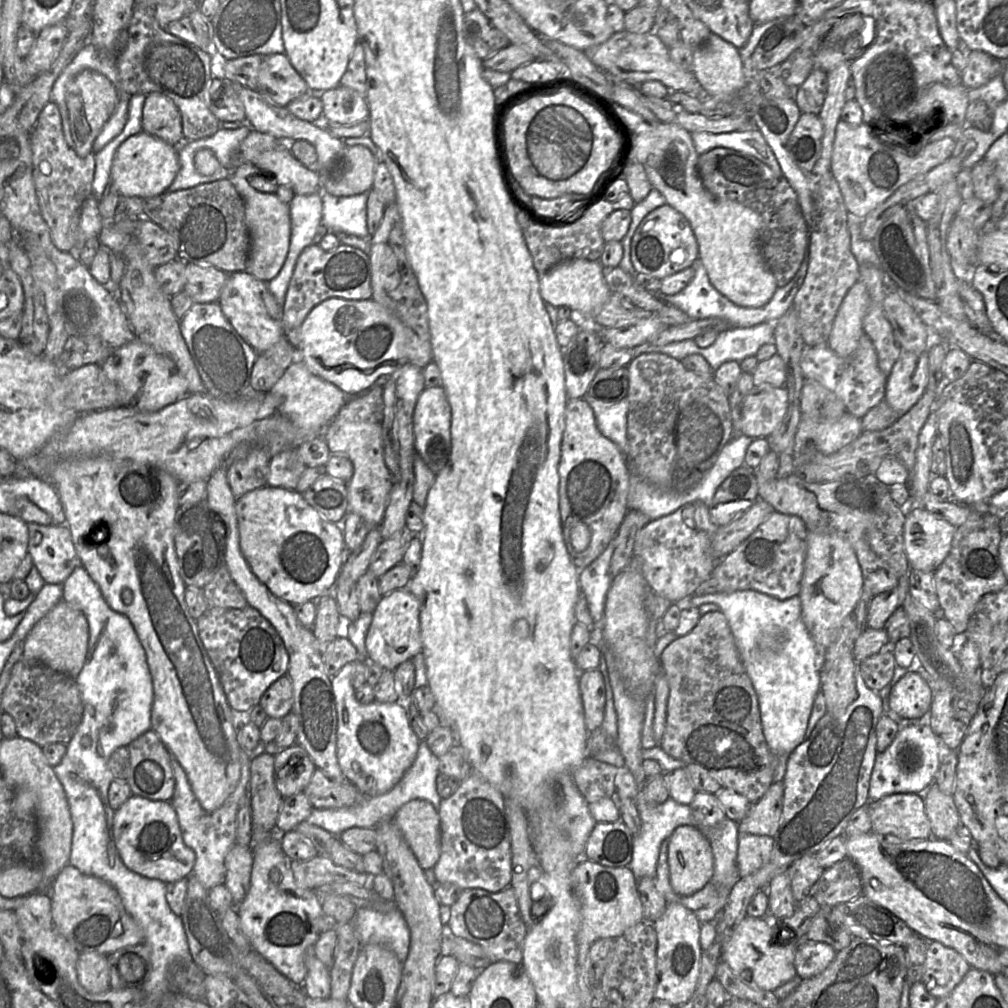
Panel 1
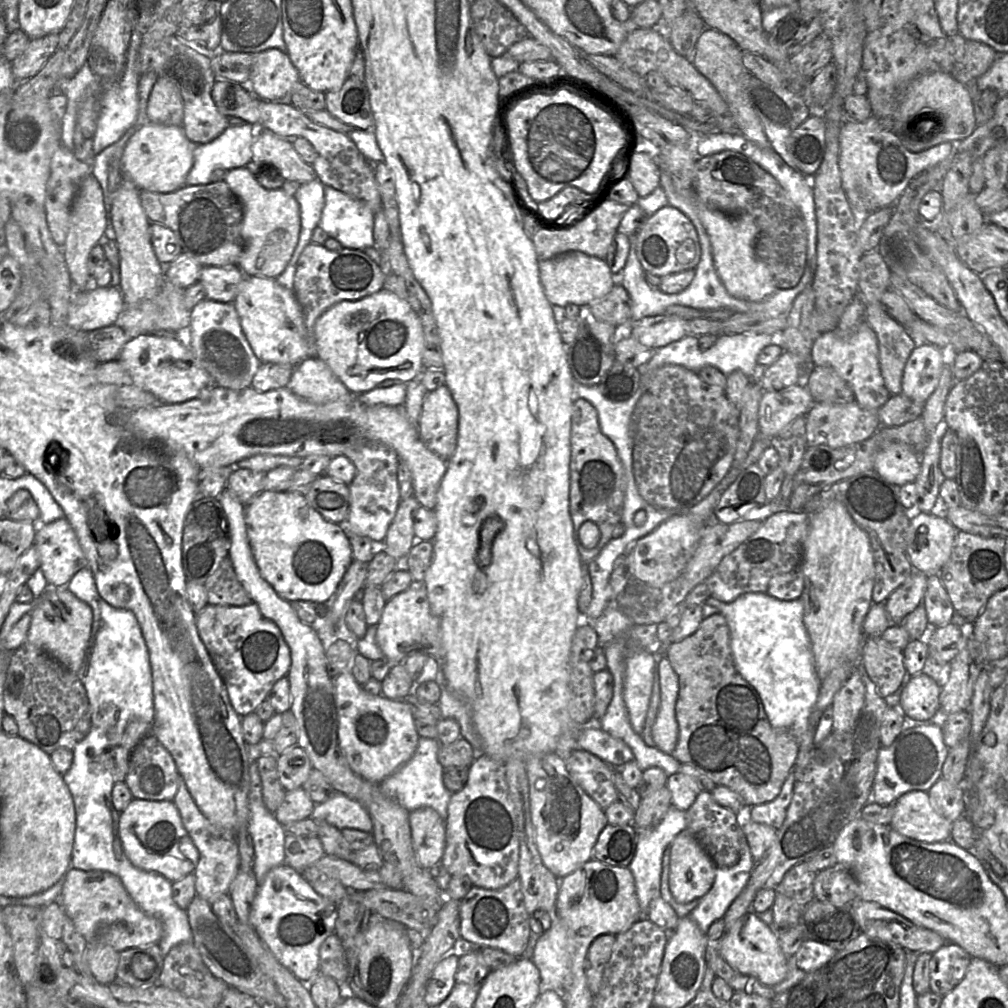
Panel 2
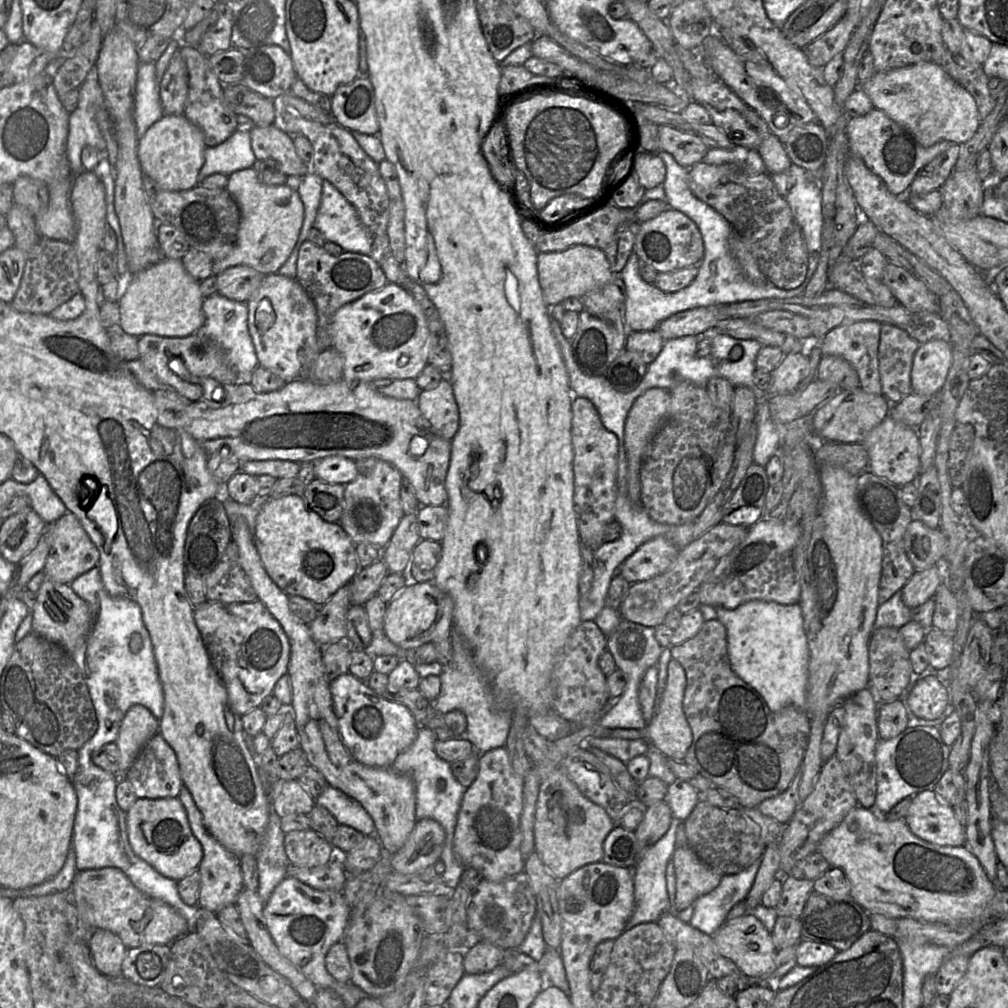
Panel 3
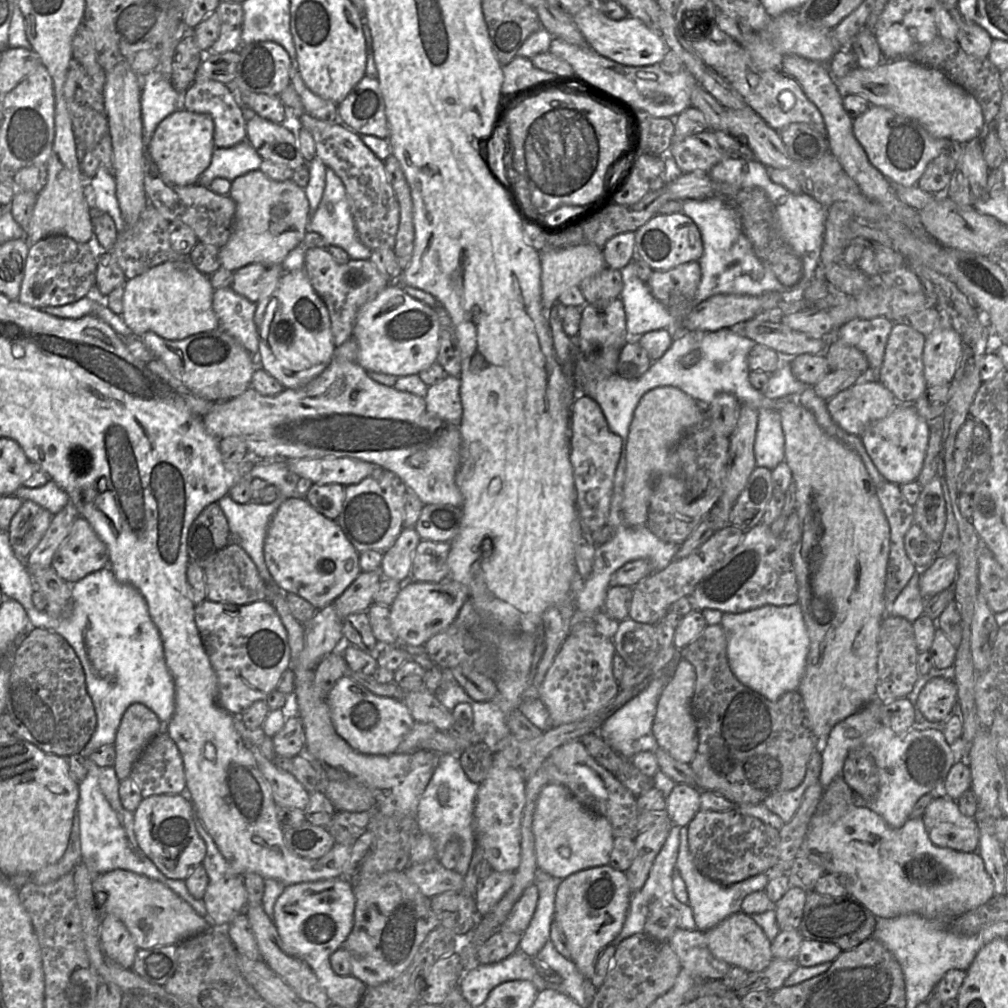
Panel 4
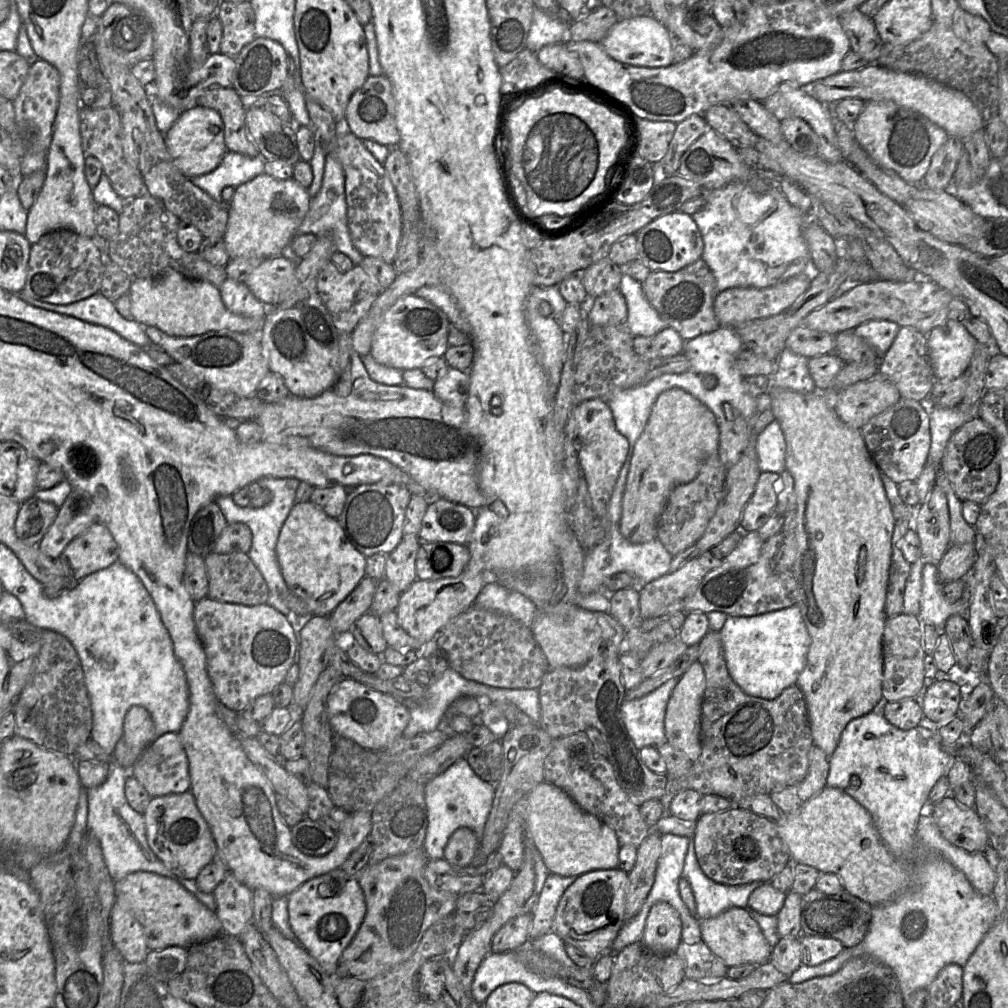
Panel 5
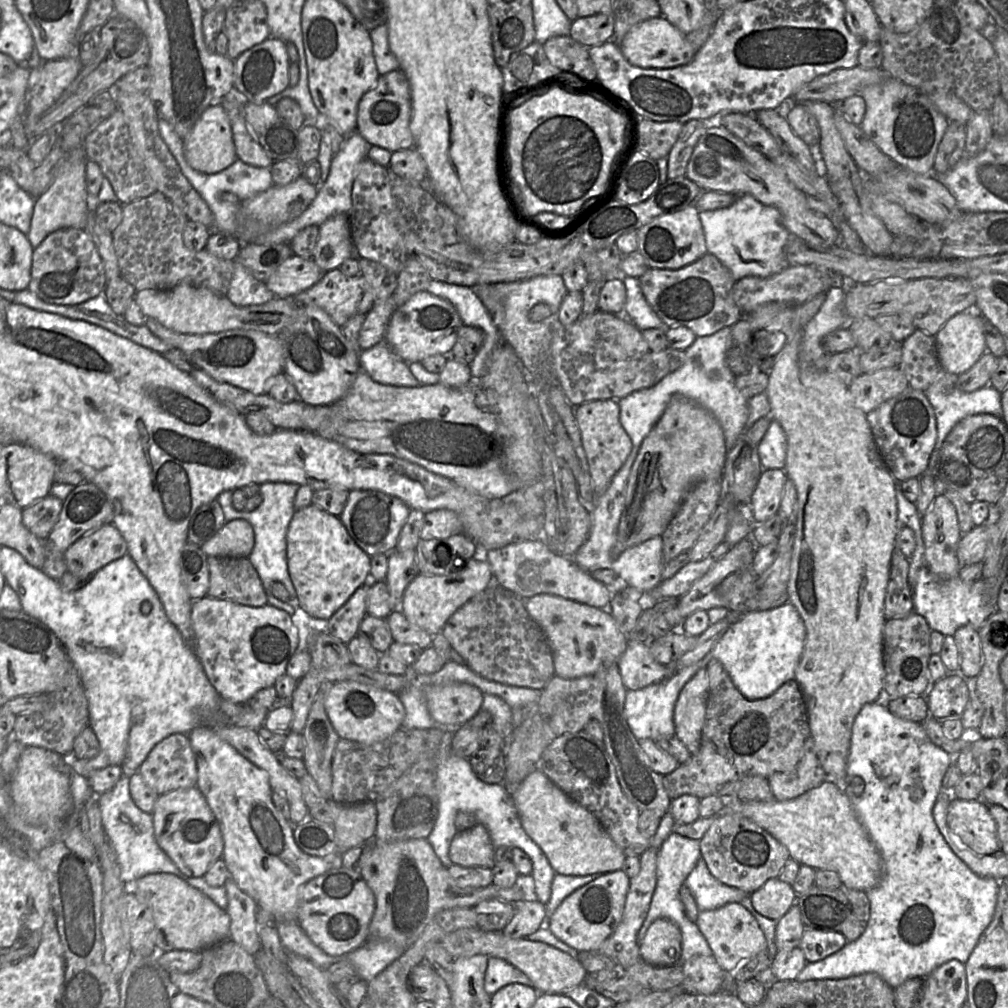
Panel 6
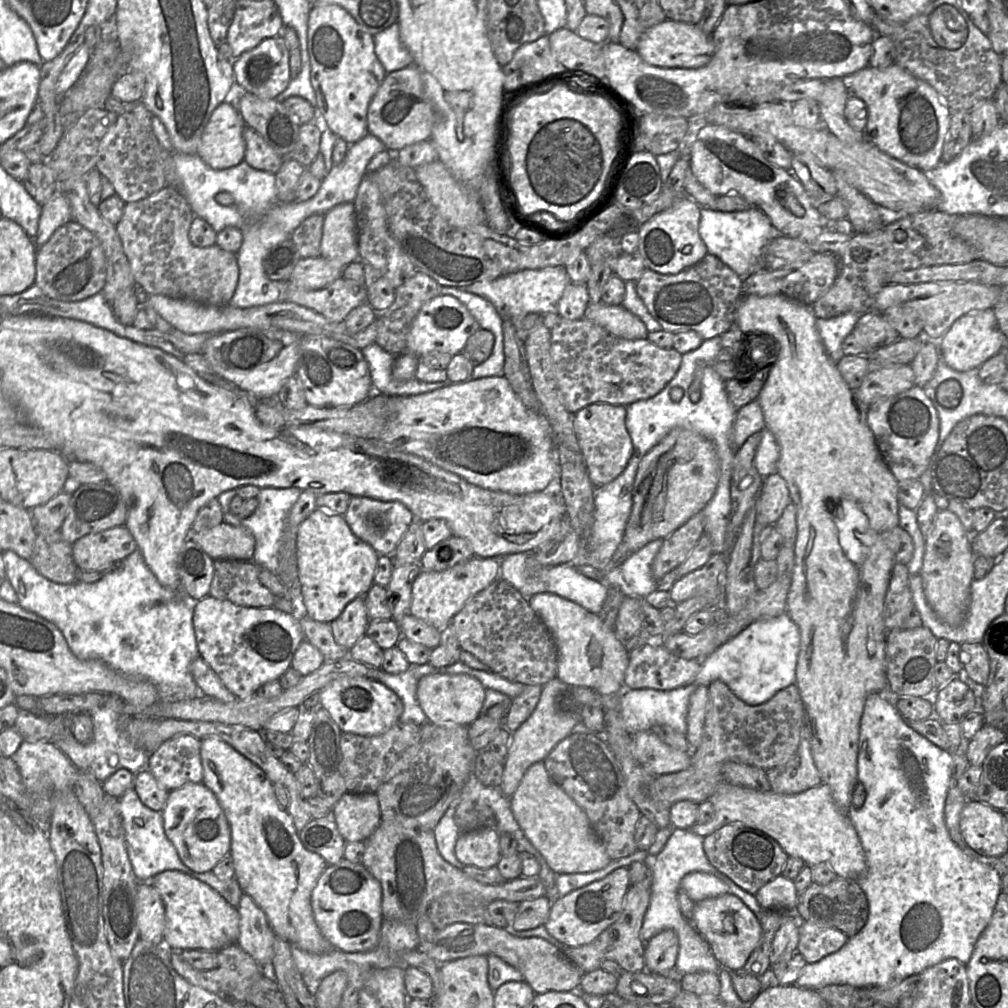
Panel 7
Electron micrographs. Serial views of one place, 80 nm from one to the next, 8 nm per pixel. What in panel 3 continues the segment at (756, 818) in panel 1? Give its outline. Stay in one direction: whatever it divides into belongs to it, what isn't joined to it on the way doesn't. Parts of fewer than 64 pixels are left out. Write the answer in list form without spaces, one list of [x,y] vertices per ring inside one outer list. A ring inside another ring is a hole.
[[[799,767],[789,787],[780,795],[761,802],[756,808],[764,815],[775,819],[785,825],[793,816],[799,806],[798,789],[802,778],[802,770]]]

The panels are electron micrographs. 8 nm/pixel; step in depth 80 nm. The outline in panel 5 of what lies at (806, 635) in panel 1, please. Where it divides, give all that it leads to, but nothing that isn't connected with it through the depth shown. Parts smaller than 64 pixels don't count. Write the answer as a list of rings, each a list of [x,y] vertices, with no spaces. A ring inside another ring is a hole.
[[[797,604],[783,608],[778,609],[770,612],[766,612],[763,614],[758,615],[752,615],[752,616],[729,616],[721,629],[720,632],[721,640],[723,644],[723,650],[724,650],[724,657],[727,665],[727,669],[729,671],[729,674],[733,681],[748,695],[764,698],[767,700],[773,700],[777,698],[784,689],[794,685],[797,683],[798,677],[800,673],[803,671],[806,660],[807,660],[807,654],[810,648],[811,644],[811,636],[808,632],[807,626],[803,620],[801,611]]]

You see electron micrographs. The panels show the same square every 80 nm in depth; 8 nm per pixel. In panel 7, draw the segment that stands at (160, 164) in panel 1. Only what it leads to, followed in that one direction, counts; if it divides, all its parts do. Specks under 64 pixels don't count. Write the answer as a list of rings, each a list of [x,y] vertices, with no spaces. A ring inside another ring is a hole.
[[[225,102],[219,104],[211,114],[195,154],[214,170],[223,170],[238,165],[244,161],[246,147],[243,131],[246,126],[238,109]]]

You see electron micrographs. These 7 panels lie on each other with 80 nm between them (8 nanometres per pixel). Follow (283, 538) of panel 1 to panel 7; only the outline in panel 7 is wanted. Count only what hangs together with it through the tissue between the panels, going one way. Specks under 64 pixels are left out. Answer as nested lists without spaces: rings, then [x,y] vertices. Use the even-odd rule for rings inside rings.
[[[316,508],[297,533],[299,593],[306,615],[325,623],[338,618],[348,603],[367,594],[374,583],[378,558],[369,544],[353,534],[343,515]]]

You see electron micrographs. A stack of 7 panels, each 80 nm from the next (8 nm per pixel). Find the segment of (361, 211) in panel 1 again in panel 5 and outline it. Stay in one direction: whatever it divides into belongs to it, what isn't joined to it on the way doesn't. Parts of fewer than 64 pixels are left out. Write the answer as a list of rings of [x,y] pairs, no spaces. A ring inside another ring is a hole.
[[[327,154],[326,156],[323,184],[318,194],[311,198],[309,210],[297,230],[297,236],[301,234],[329,237],[333,241],[336,251],[349,256],[355,265],[360,264],[364,259],[364,256],[354,247],[351,241],[347,220],[345,174],[342,165],[333,155]]]

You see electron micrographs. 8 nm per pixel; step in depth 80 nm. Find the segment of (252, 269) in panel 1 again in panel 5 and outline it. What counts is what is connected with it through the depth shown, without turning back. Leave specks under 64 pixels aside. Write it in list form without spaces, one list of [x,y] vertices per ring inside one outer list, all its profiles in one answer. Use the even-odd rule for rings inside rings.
[[[263,173],[236,187],[230,202],[229,218],[223,238],[230,260],[238,257],[267,259],[283,255],[283,251],[297,236],[297,230],[302,224],[310,204],[311,197],[308,190],[294,179],[279,180]]]

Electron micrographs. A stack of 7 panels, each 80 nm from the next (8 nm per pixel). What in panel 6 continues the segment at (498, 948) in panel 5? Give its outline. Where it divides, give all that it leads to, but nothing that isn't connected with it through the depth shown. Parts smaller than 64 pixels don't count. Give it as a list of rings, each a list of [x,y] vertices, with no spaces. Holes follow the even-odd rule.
[[[537,900],[513,904],[516,904],[513,918],[502,930],[506,937],[526,938],[547,924],[545,904]]]

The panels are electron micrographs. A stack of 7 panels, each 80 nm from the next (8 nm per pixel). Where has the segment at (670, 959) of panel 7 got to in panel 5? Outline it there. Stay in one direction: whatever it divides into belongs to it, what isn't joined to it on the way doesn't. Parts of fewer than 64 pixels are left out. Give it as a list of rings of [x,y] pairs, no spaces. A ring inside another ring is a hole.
[[[655,903],[647,916],[642,944],[658,955],[674,954],[682,941],[678,912],[668,903]]]

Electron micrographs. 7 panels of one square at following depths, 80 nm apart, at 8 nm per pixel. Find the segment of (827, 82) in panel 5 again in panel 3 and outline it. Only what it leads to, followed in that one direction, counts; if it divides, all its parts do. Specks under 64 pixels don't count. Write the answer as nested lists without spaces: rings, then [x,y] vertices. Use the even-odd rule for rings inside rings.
[[[919,62],[886,72],[875,72],[860,84],[860,89],[868,96],[873,108],[909,128],[924,147],[941,141],[962,145],[975,135],[981,123],[971,94],[935,63]]]

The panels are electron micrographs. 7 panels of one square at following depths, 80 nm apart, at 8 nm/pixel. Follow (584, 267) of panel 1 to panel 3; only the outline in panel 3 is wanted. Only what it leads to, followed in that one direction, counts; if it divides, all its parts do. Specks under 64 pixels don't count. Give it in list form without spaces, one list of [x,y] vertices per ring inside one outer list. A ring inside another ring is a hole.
[[[575,245],[557,252],[541,252],[537,259],[539,283],[548,306],[571,297],[582,298],[605,285],[613,275],[604,250],[587,245]]]

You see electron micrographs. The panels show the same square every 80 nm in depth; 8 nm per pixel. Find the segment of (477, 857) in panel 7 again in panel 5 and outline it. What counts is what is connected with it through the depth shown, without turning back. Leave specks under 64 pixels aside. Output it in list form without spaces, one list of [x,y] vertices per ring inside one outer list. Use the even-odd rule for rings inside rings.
[[[459,828],[449,837],[443,859],[456,867],[471,866],[478,846],[478,840],[471,829]]]

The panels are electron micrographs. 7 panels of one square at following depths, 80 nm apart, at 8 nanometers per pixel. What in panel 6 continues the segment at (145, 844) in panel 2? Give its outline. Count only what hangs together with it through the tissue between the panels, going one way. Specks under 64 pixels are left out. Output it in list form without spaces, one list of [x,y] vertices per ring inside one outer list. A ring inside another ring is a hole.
[[[196,786],[160,795],[154,804],[151,815],[157,844],[185,876],[203,877],[211,865],[221,859],[224,843],[219,824],[205,797]]]

